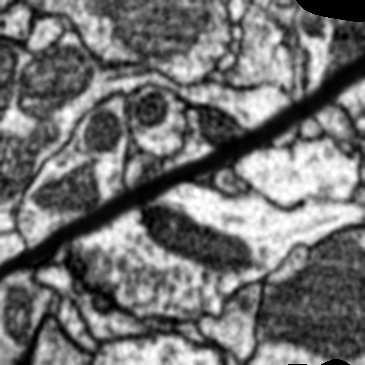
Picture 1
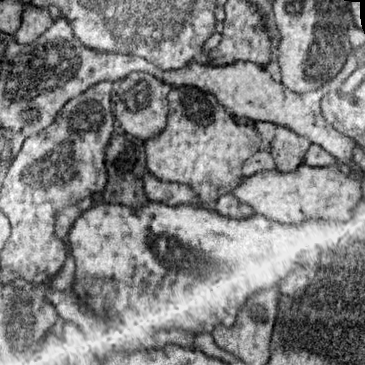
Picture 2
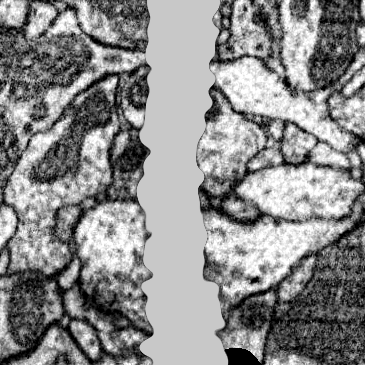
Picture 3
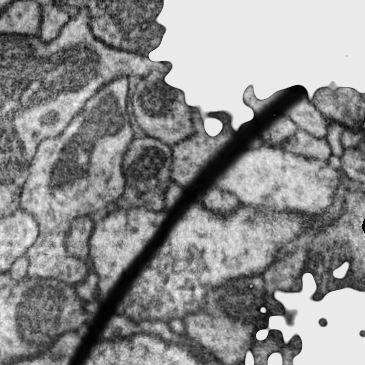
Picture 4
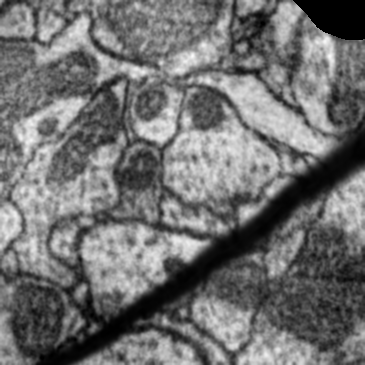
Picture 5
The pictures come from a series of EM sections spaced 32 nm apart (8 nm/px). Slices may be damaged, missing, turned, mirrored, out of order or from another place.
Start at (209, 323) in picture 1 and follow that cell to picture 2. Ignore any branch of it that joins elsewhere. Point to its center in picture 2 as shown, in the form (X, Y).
(249, 341)

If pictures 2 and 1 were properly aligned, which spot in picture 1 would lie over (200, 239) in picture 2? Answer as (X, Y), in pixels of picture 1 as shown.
(196, 217)

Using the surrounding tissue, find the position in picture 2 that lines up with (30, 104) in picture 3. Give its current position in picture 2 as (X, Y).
(24, 107)

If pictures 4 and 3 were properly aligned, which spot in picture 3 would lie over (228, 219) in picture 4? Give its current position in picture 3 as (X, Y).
(250, 234)

